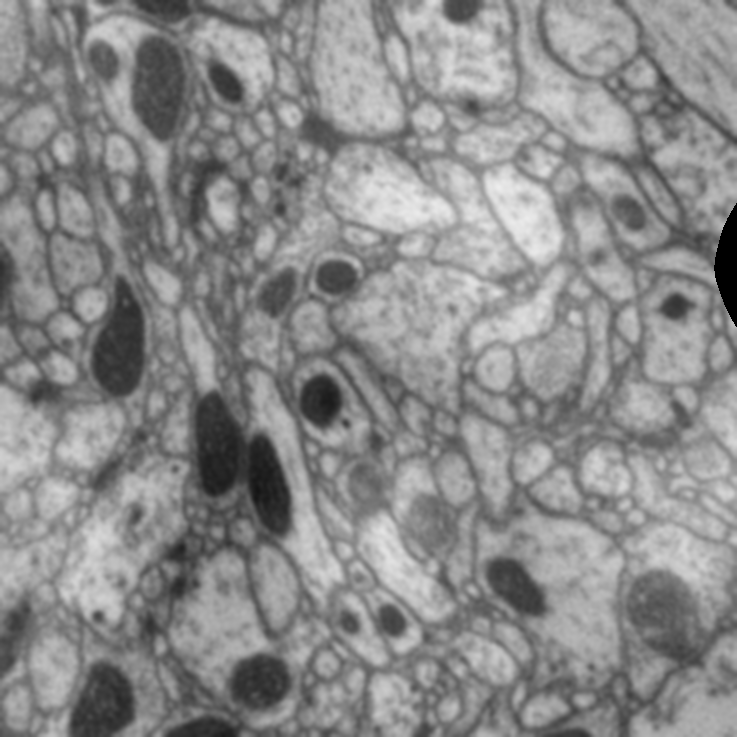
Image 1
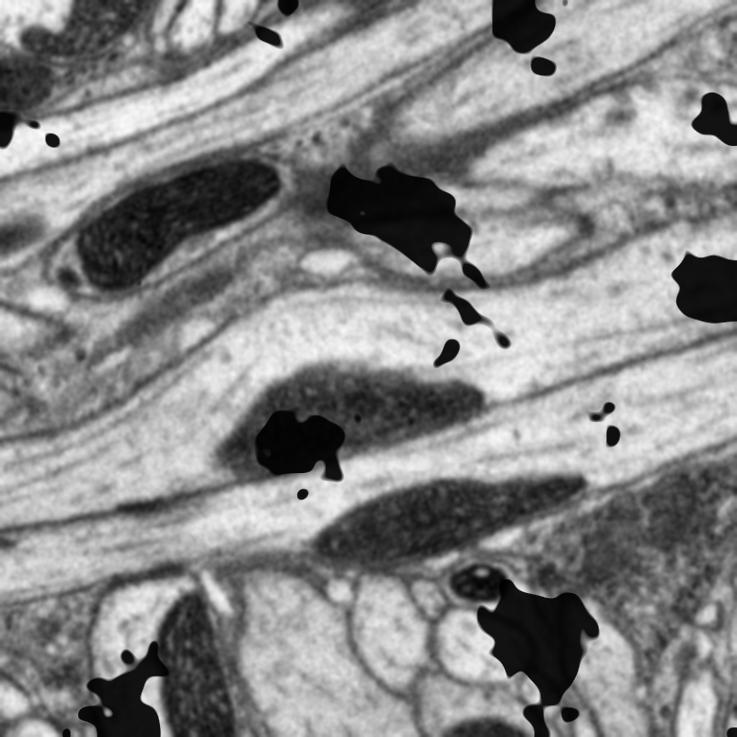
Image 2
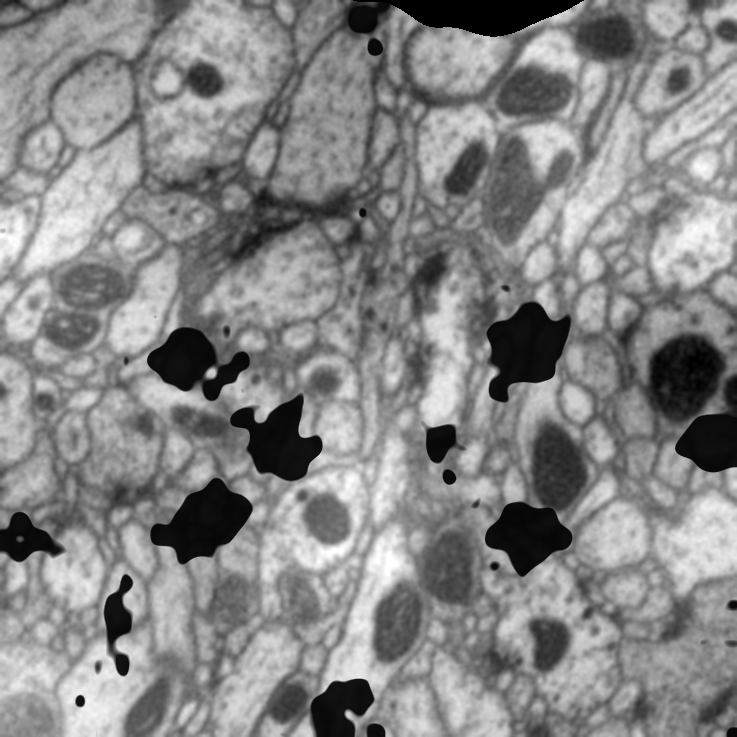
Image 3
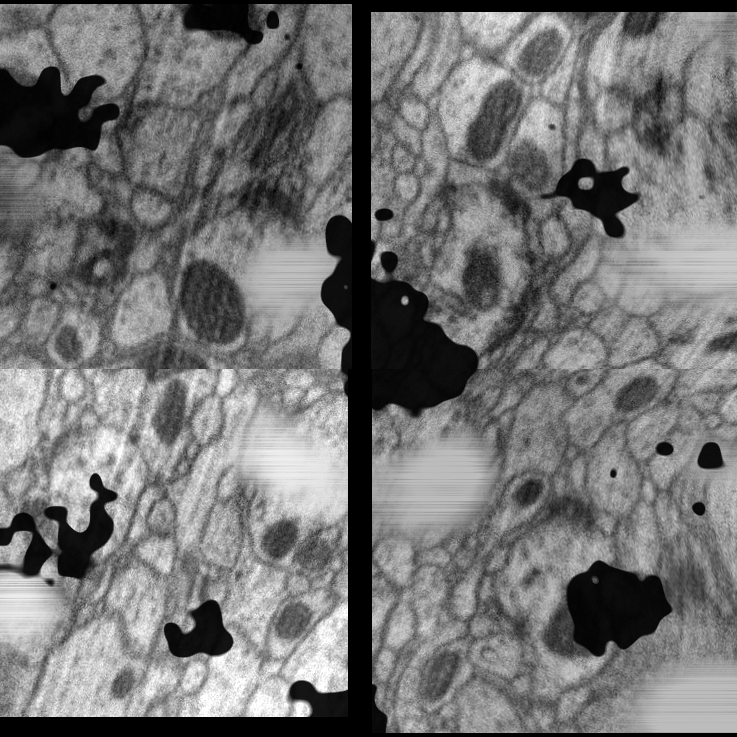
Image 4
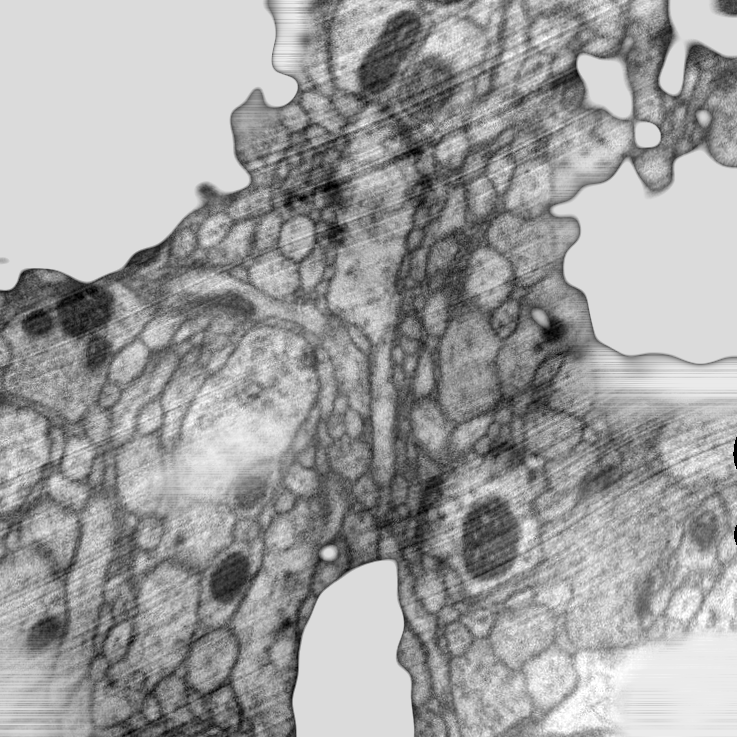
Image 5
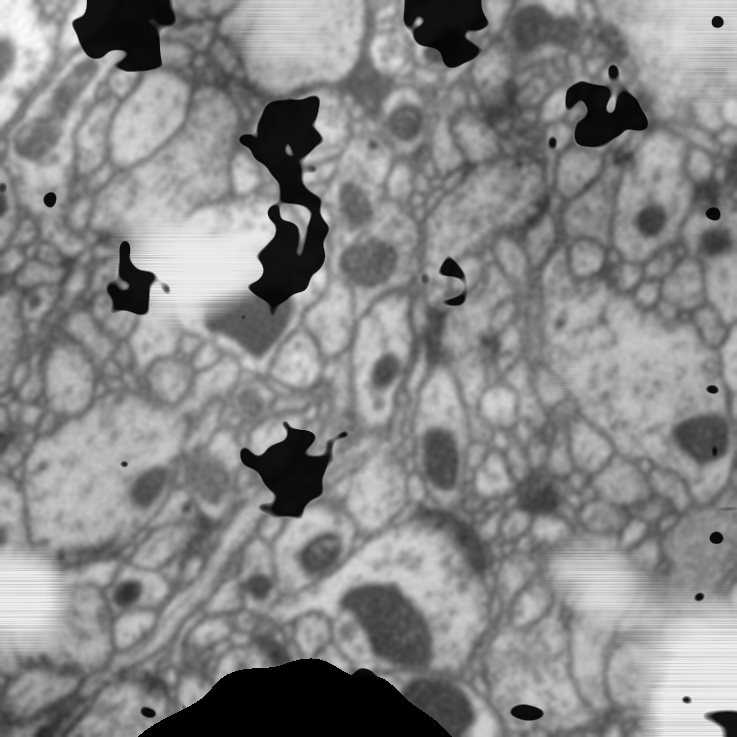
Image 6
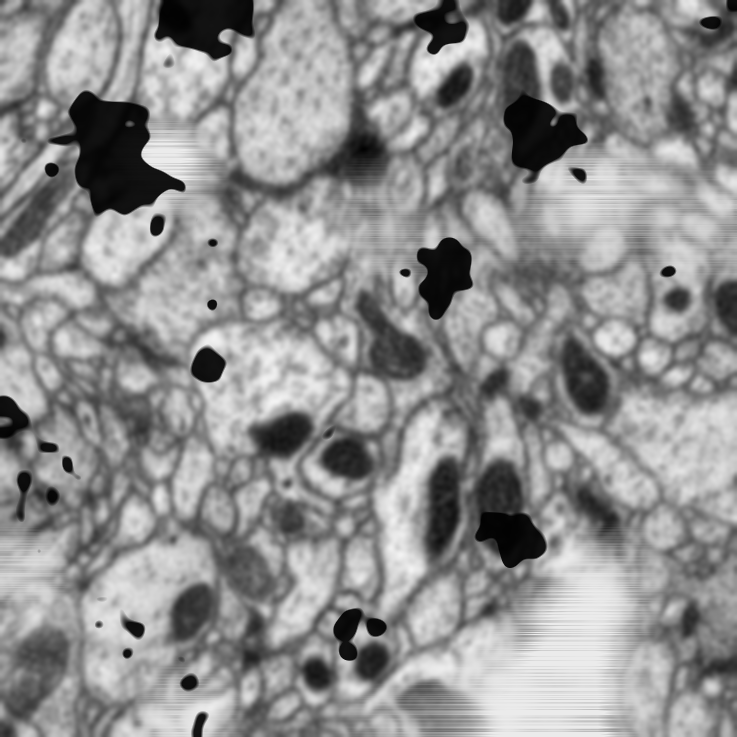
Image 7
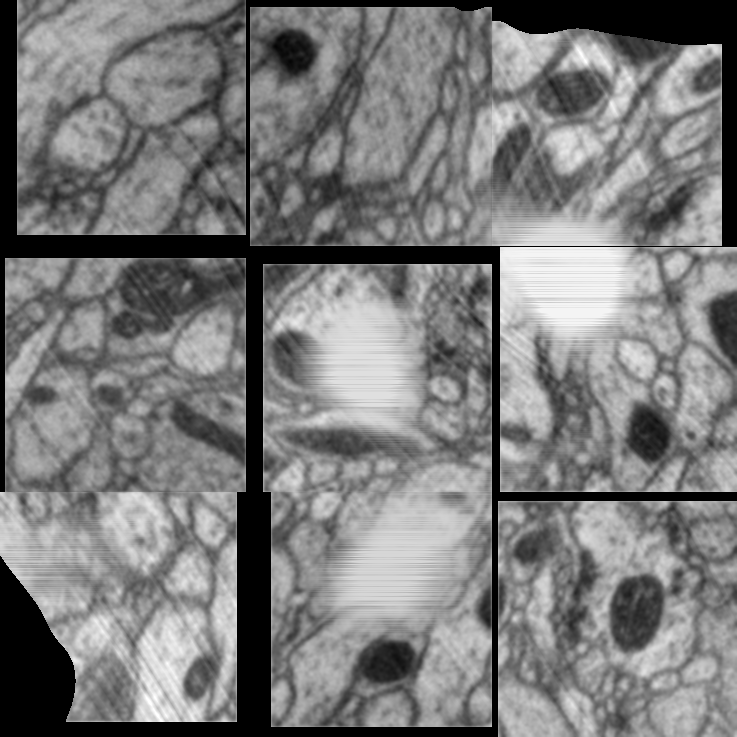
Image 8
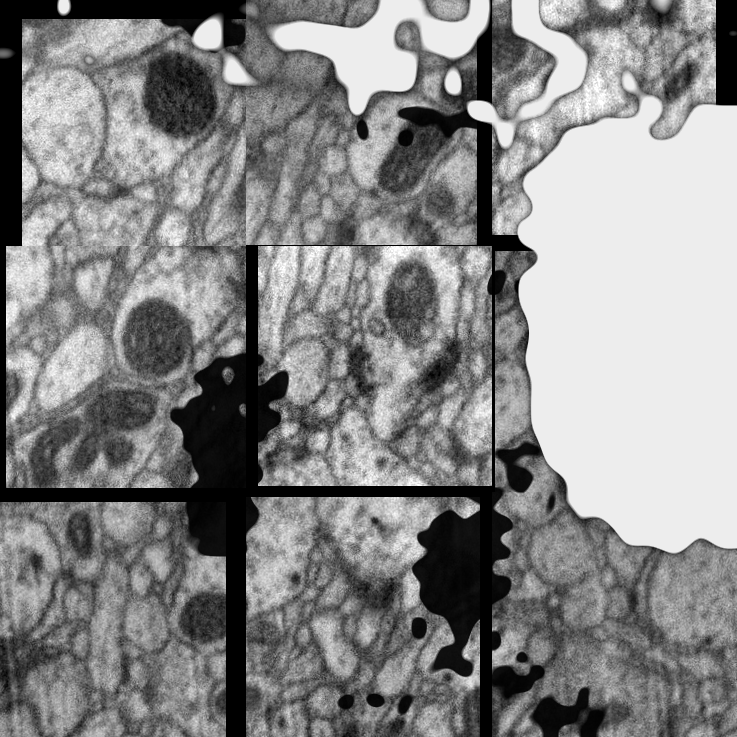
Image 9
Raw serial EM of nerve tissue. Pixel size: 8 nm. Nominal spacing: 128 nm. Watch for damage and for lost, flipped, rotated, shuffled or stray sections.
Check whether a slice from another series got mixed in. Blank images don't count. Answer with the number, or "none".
2

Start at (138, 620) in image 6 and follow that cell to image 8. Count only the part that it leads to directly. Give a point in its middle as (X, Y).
(278, 699)

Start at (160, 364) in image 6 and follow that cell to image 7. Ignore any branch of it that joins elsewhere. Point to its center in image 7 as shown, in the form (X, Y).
(218, 509)

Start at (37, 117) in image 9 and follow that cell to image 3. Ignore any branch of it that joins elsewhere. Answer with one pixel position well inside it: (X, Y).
(92, 105)

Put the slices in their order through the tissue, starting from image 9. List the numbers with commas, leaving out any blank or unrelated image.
9, 4, 5, 8, 3, 1, 7, 6

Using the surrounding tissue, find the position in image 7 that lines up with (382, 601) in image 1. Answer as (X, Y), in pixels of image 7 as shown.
(320, 647)

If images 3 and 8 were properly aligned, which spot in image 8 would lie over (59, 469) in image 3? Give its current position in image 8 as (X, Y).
(127, 465)

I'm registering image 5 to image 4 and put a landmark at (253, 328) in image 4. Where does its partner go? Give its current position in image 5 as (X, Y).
(175, 246)

